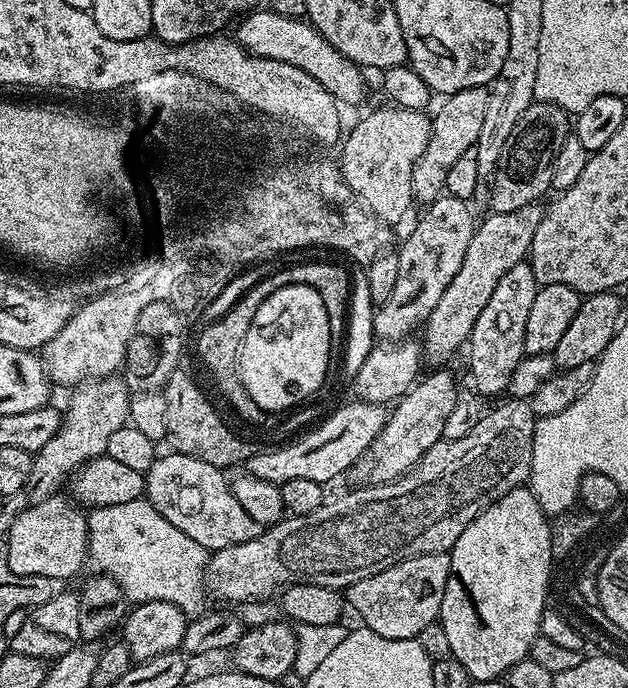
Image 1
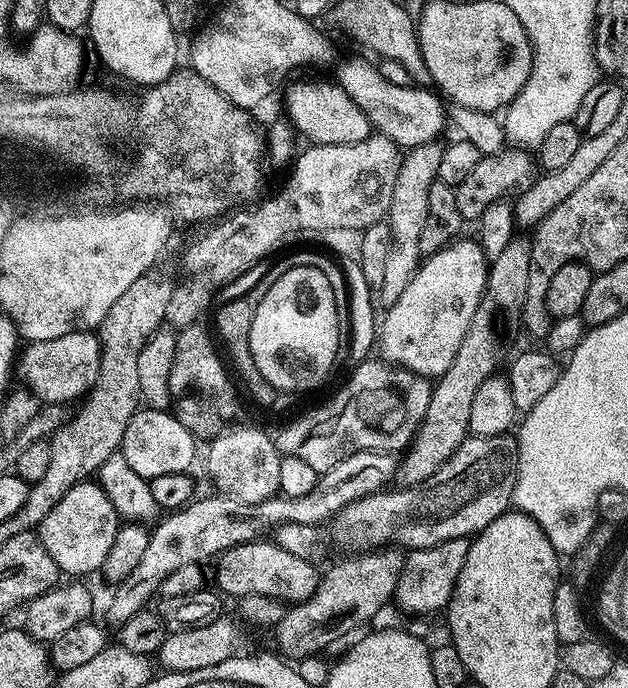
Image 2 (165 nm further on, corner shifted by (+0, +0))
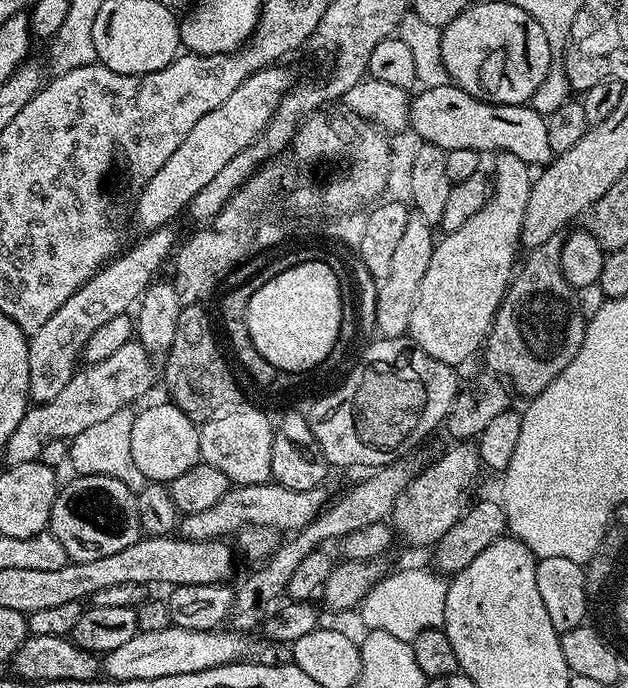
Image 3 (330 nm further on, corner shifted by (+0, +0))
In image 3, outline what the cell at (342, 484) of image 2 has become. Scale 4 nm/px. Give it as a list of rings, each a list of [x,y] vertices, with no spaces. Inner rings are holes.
[[[275,482],[232,486],[225,496],[214,502],[214,506],[199,514],[184,516],[179,521],[178,532],[190,540],[219,540],[227,537],[227,532],[236,534],[242,528],[270,528],[280,534],[295,534],[324,511],[330,500],[326,489],[321,486],[314,490],[290,490]]]

